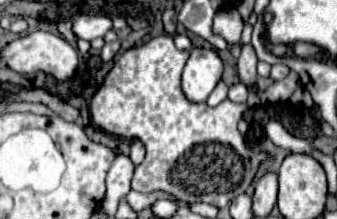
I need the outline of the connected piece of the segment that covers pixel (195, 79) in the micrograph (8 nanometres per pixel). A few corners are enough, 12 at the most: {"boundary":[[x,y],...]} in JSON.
{"boundary":[[192,48],[182,74],[190,102],[206,102],[222,78],[212,48]]}

